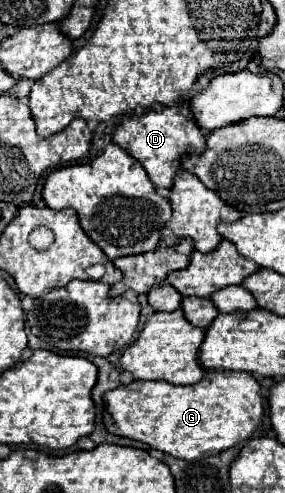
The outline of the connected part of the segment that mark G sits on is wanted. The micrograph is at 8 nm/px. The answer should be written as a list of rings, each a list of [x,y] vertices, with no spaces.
[[[206,372],[200,382],[190,386],[134,380],[128,386],[106,392],[104,400],[112,418],[112,426],[108,428],[112,434],[144,442],[182,460],[214,456],[246,442],[264,416],[260,384],[246,372]]]

